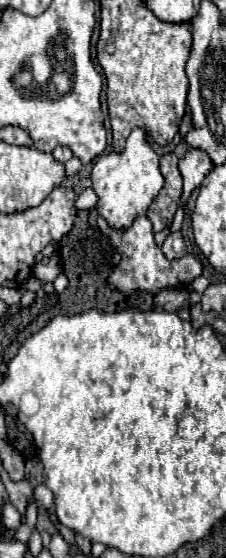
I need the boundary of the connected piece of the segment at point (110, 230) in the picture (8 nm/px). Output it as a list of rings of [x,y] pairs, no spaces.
[[[95,208],[89,212],[89,222],[91,226],[97,226],[101,232],[105,232],[111,238],[111,244],[123,254],[123,260],[117,264],[117,268],[109,276],[109,284],[125,294],[131,294],[135,290],[145,290],[145,292],[157,292],[163,288],[183,288],[189,286],[197,276],[201,276],[201,264],[193,256],[183,256],[177,260],[167,260],[161,248],[155,244],[155,234],[153,234],[153,224],[151,220],[143,214],[137,216],[137,220],[129,228],[113,228]]]

